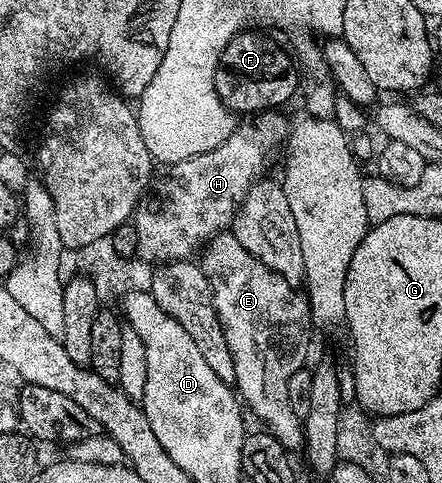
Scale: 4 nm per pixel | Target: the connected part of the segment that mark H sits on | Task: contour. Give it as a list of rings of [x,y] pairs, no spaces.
[[[284,112],[258,113],[246,120],[249,121],[246,125],[234,128],[233,134],[219,143],[219,147],[168,166],[166,173],[169,174],[161,181],[162,201],[146,217],[135,221],[140,260],[184,261],[192,258],[216,233],[224,233],[232,226],[237,206],[253,182],[264,174],[261,172],[265,169],[269,148],[280,146],[288,138],[289,121],[281,113]]]

